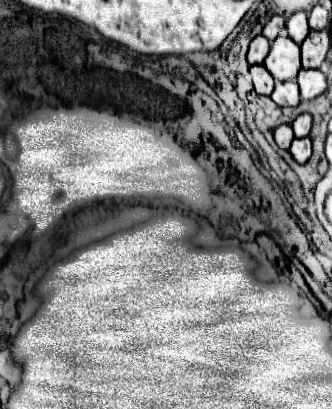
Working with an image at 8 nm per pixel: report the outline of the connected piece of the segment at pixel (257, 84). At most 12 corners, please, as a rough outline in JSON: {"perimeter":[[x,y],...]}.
{"perimeter":[[253,65],[253,87],[259,95],[273,93],[273,77],[263,65]]}

